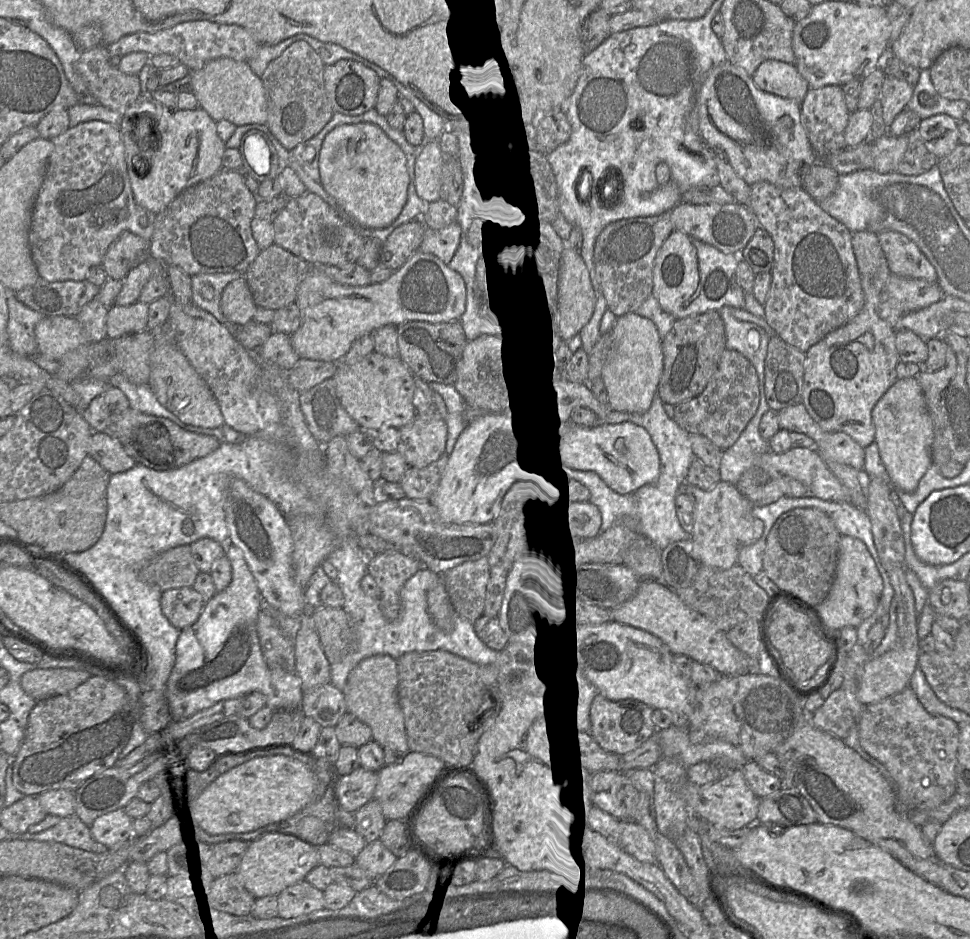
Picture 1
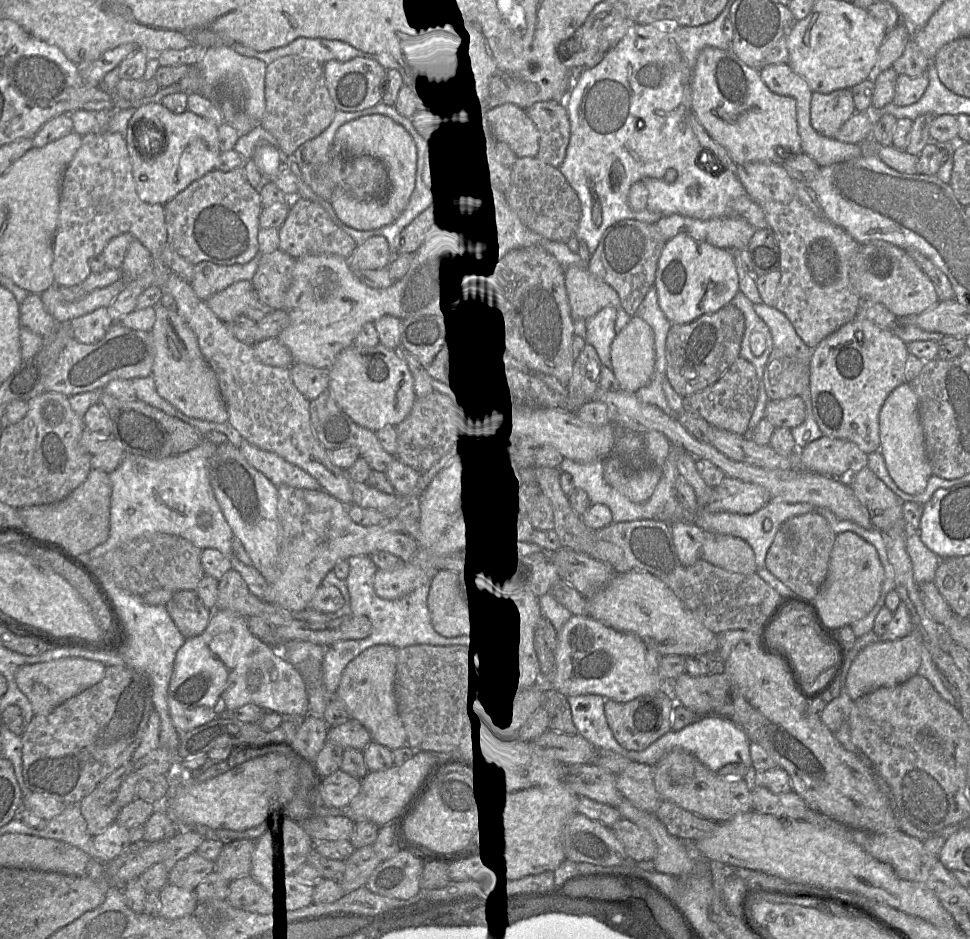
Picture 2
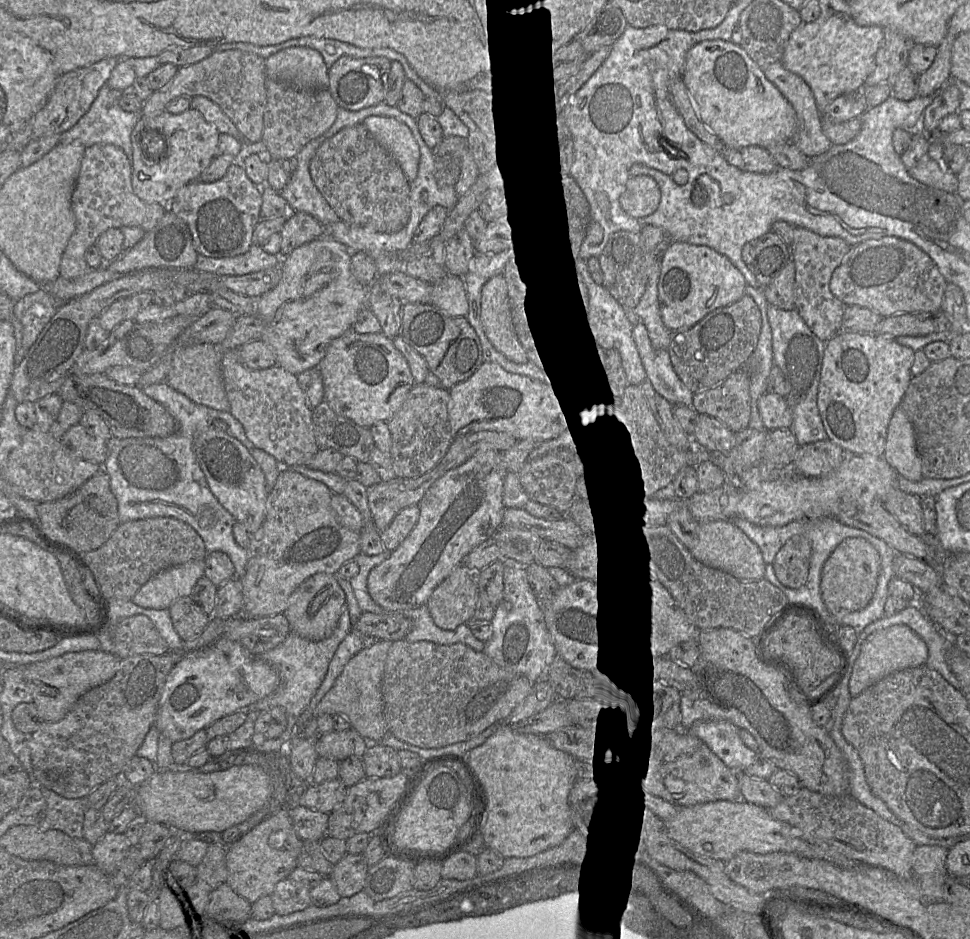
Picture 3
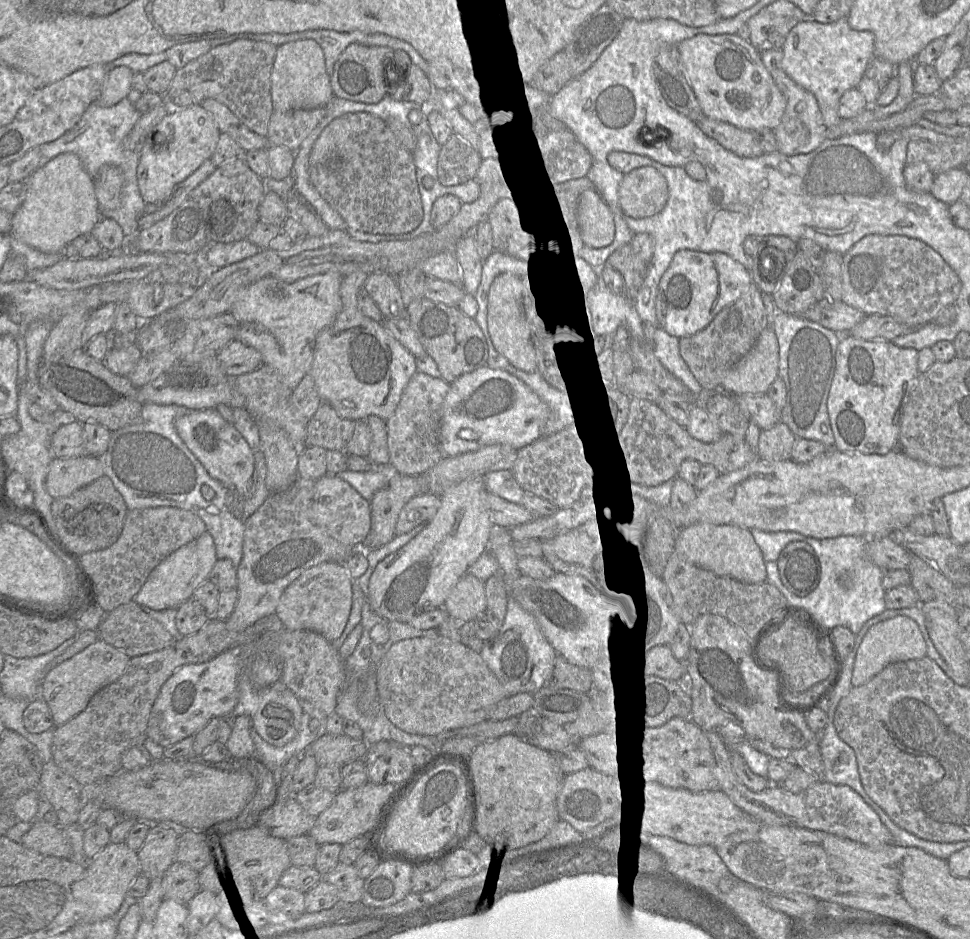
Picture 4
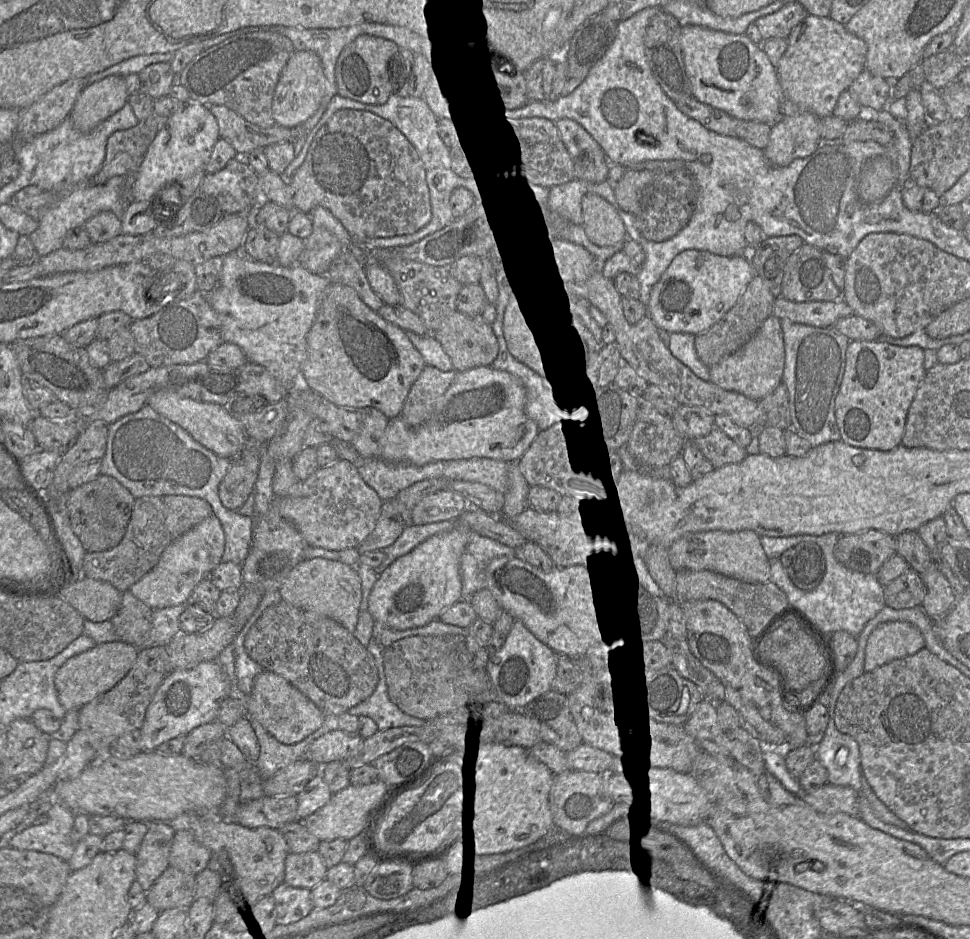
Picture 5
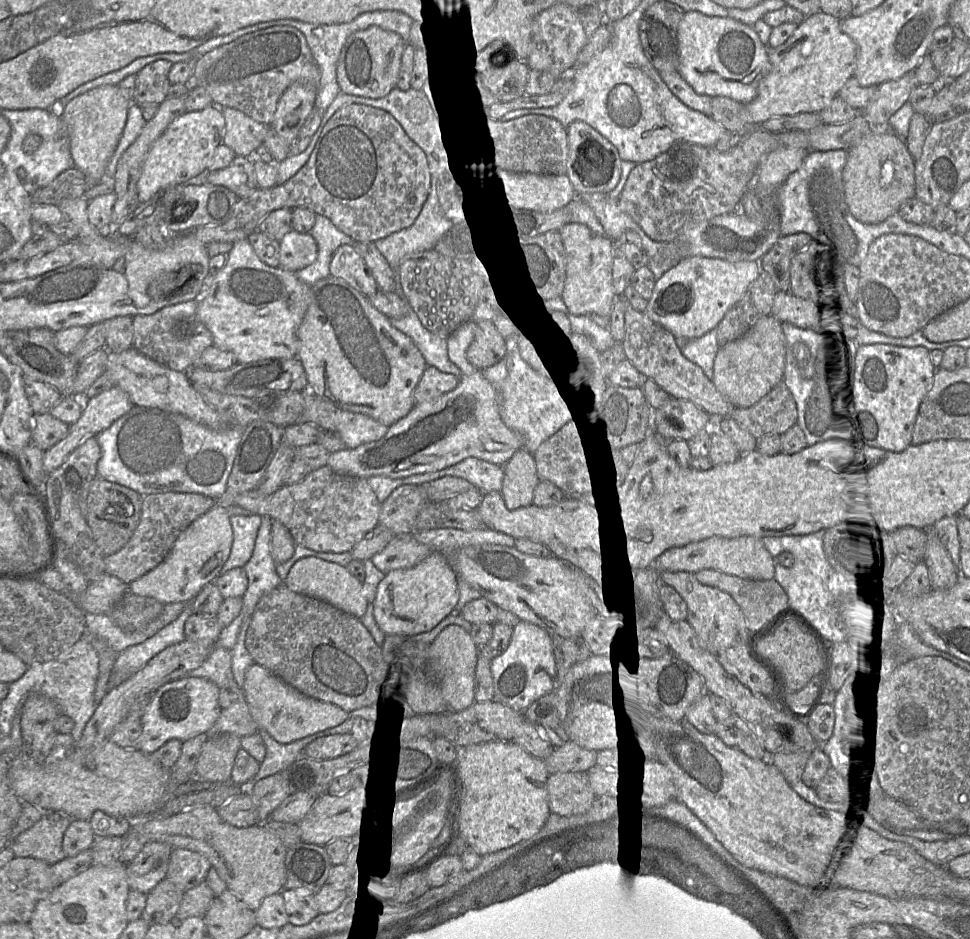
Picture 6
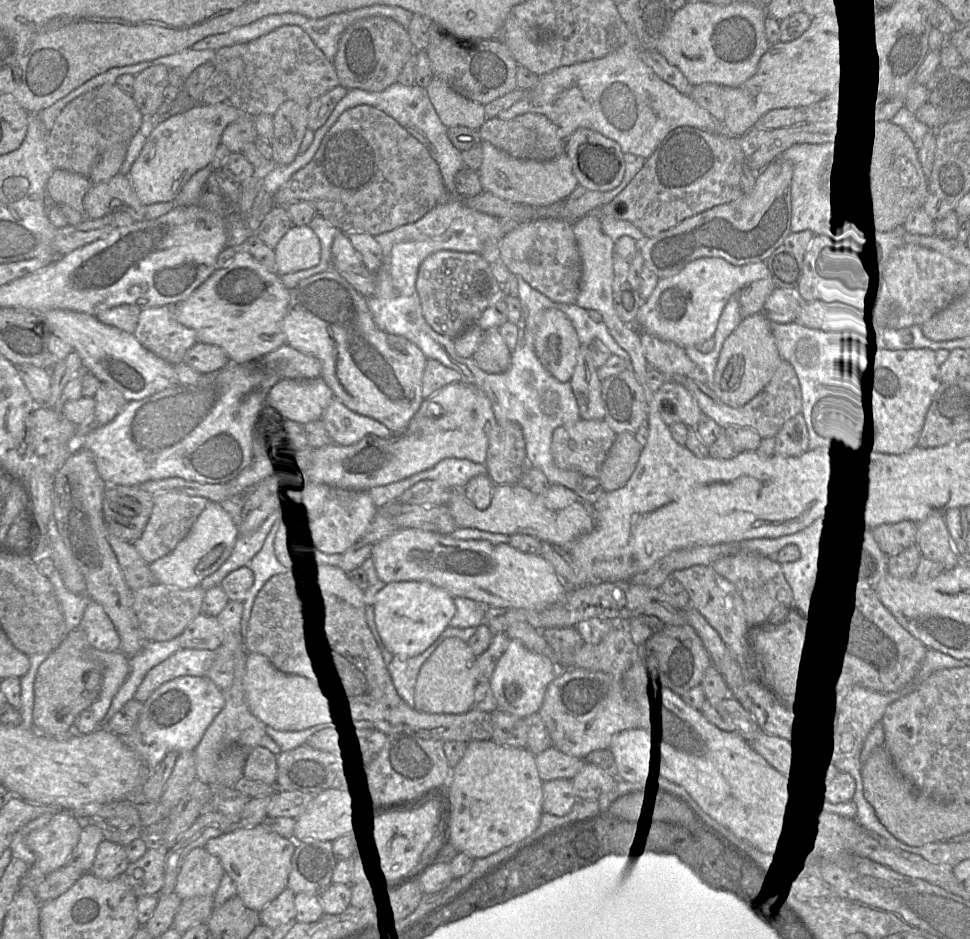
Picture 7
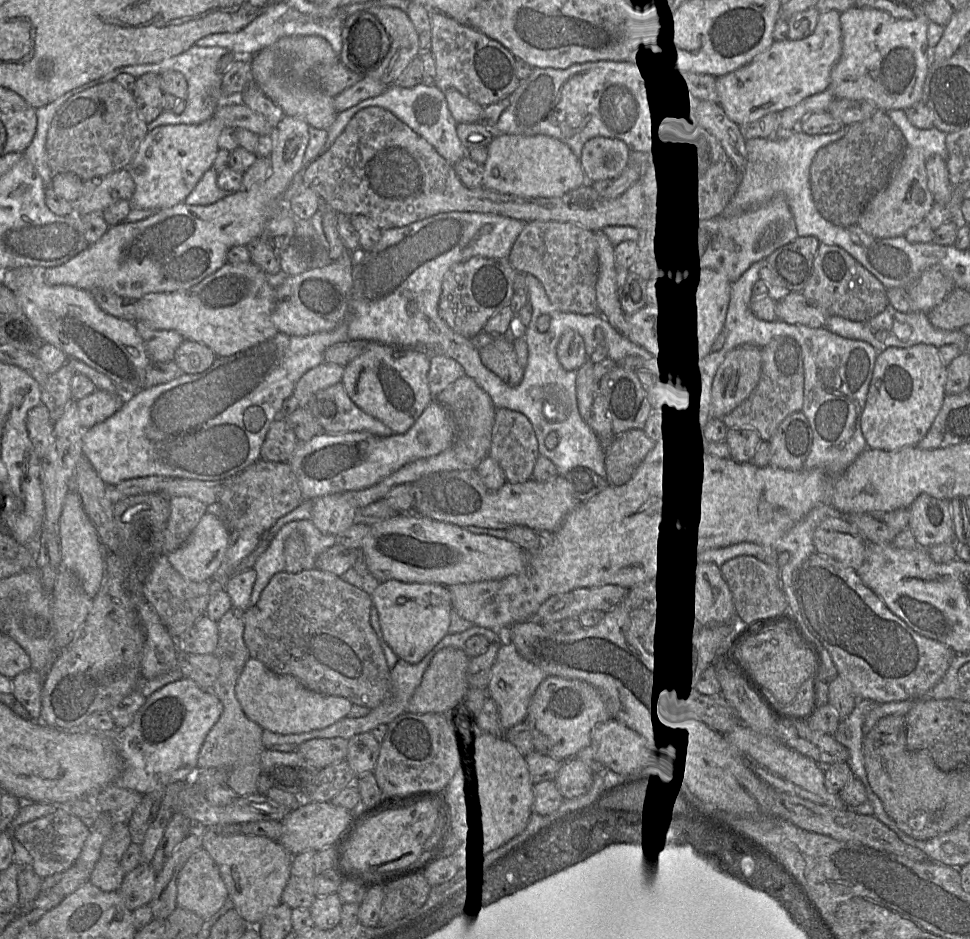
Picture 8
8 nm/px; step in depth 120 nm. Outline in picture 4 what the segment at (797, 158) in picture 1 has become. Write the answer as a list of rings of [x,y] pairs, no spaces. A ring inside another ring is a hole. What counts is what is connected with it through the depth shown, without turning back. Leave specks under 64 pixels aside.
[[[698,34],[679,43],[678,50],[691,88],[705,116],[750,132],[764,128],[772,130],[780,123],[786,99],[765,68],[761,53],[750,42],[736,34]]]

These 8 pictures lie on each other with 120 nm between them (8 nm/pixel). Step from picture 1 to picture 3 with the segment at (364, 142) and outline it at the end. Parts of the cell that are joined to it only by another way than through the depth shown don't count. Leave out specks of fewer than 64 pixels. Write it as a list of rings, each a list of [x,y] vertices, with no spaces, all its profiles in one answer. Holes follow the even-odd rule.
[[[369,116],[362,125],[396,159],[407,180],[417,177],[420,148],[411,129],[393,117]]]

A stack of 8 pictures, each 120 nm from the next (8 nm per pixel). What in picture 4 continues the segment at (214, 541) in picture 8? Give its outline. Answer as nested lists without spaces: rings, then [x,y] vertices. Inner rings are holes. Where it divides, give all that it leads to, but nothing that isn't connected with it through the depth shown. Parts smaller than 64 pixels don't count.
[[[208,531],[181,546],[164,558],[148,575],[133,600],[140,606],[153,610],[178,608],[192,597],[194,591],[206,580],[217,561],[215,543]]]

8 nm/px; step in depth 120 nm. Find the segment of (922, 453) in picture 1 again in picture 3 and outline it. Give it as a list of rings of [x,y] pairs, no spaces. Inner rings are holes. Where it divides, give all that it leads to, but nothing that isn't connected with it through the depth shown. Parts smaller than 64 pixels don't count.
[[[901,406],[889,422],[883,458],[899,477],[911,482],[923,479],[914,429]]]

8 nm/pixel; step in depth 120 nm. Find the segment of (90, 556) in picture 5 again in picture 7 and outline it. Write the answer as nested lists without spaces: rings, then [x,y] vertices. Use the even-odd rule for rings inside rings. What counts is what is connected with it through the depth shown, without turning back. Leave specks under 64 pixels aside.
[[[160,493],[153,495],[153,507],[150,518],[142,535],[132,544],[139,555],[150,565],[168,555],[187,535],[197,517],[208,505],[202,497],[192,497],[176,493]]]

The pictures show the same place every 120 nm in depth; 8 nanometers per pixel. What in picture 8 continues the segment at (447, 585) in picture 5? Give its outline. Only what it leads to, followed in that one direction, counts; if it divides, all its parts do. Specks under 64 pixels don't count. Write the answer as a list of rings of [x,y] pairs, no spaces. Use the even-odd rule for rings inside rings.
[[[388,580],[381,582],[370,596],[378,611],[384,639],[400,660],[409,664],[419,663],[448,634],[453,606],[446,586],[435,583],[407,583]]]

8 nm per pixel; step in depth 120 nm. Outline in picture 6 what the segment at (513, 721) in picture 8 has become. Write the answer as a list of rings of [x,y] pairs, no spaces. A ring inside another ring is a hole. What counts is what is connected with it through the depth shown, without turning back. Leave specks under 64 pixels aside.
[[[520,620],[506,650],[492,659],[491,673],[494,700],[517,712],[524,712],[534,701],[555,689],[557,670],[552,637],[544,629]]]

